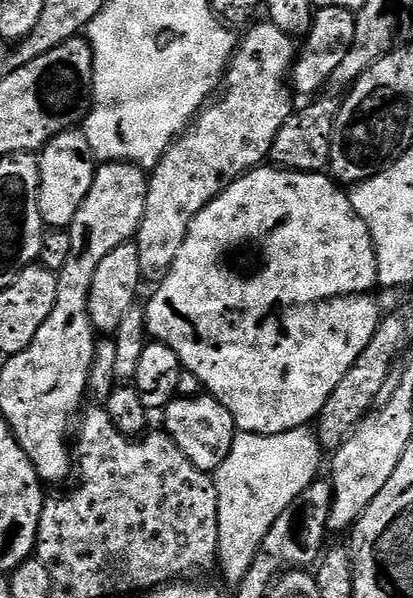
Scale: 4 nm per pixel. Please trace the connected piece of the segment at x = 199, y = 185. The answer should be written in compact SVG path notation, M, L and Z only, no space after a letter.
M268 19L262 20L262 25L252 25L244 30L245 38L242 41L240 38L239 44L228 59L227 68L223 73L221 98L202 108L193 118L189 128L170 142L165 153L148 174L145 210L135 238L139 267L146 278L157 279L166 272L177 254L177 248L180 247L186 230L189 229L189 219L211 199L217 197L234 177L241 177L250 169L258 168L268 158L271 143L279 127L283 127L285 120L295 112L295 104L293 105L292 99L289 98L291 91L287 86L287 76L295 59L294 38L275 27Z

